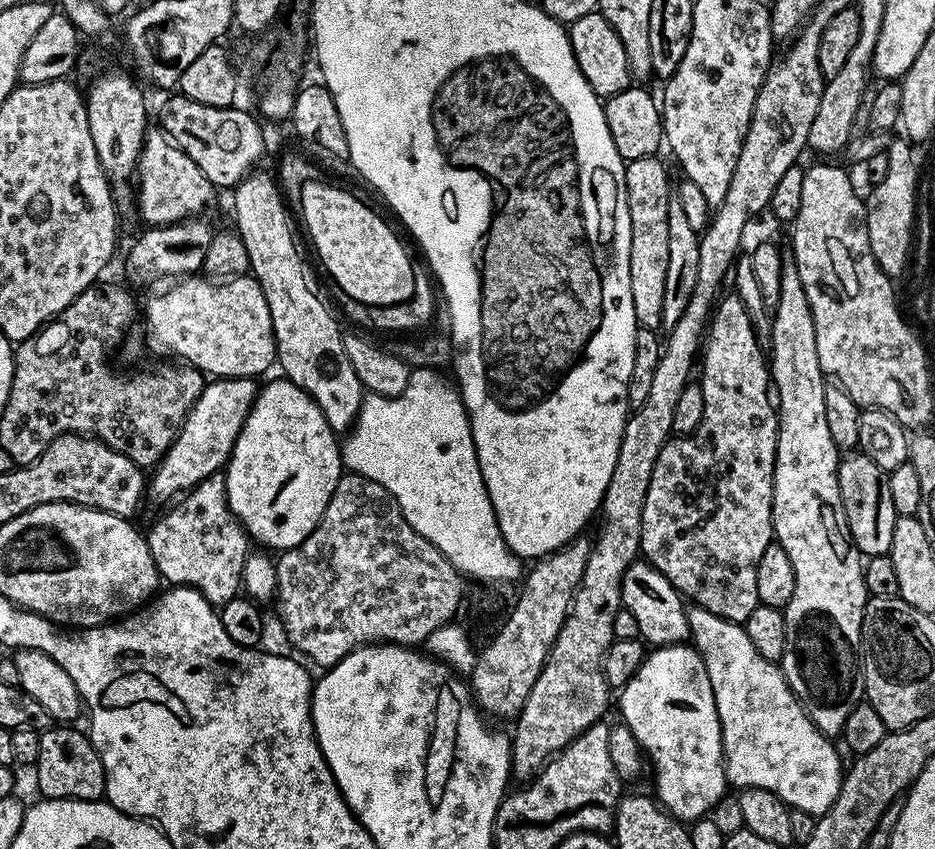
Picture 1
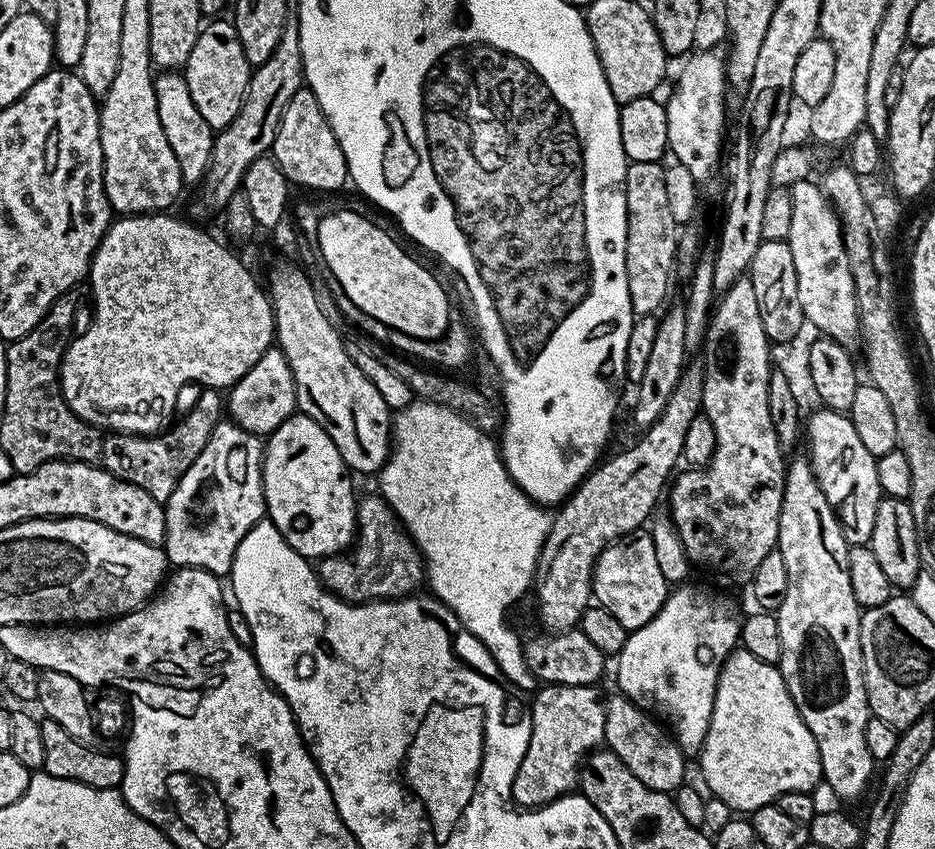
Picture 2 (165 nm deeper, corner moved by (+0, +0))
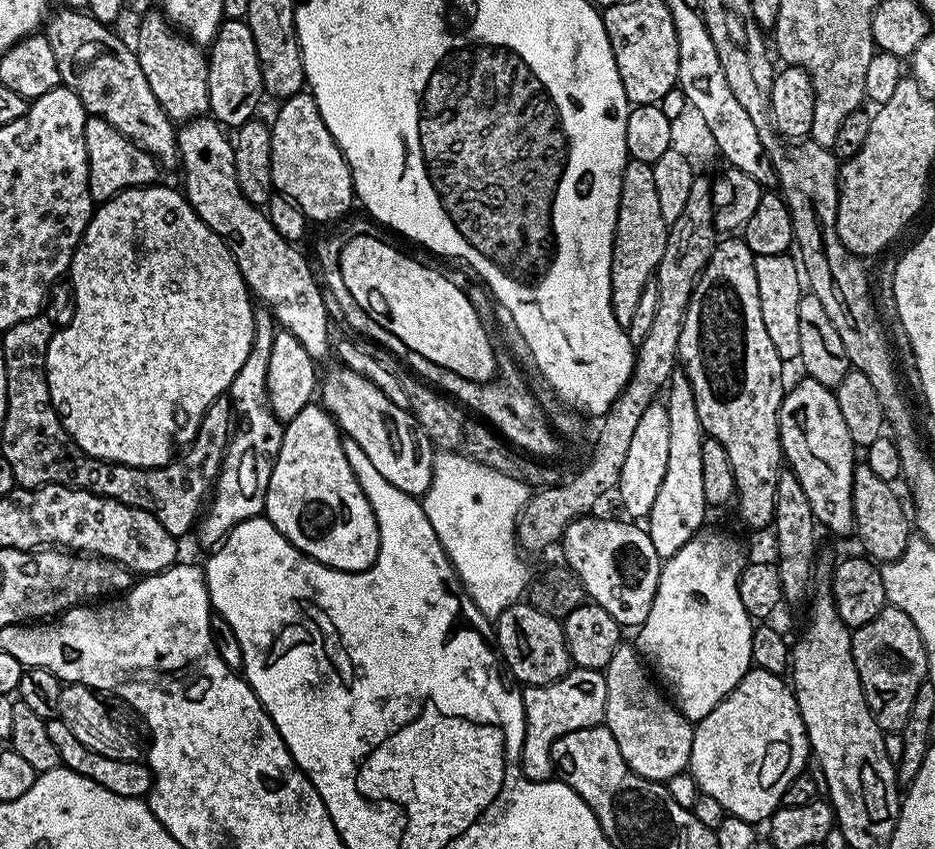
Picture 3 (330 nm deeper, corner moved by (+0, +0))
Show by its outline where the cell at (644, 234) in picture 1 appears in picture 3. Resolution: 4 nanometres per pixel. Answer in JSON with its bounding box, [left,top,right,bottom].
[610,159,669,326]

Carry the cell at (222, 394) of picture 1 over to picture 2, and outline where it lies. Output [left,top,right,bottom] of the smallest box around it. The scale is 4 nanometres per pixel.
[226,346,296,438]

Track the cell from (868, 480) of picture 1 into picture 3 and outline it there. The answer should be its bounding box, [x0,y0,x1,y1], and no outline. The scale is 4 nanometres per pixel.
[780,378,858,537]

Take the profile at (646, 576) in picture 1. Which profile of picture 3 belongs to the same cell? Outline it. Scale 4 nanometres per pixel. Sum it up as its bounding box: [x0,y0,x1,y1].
[562,515,662,629]

